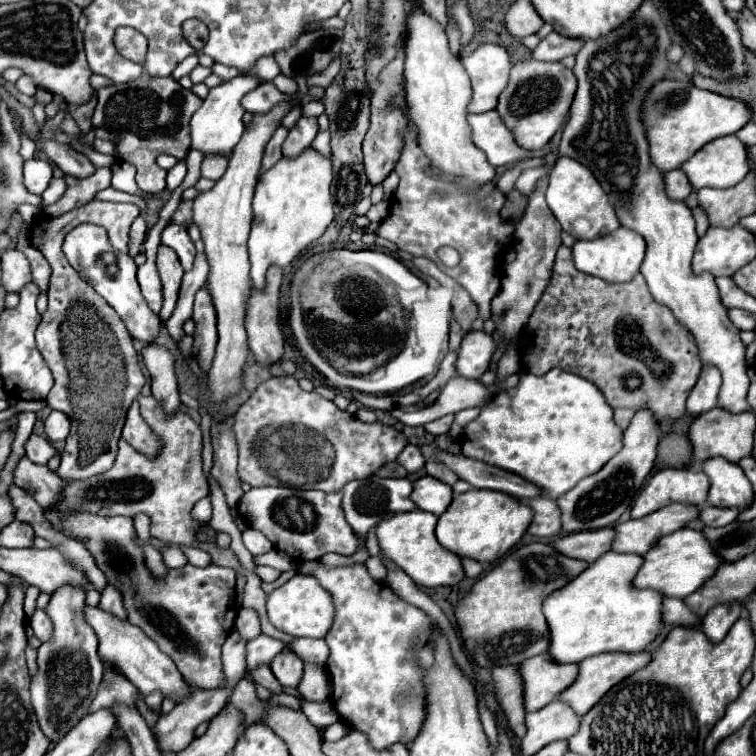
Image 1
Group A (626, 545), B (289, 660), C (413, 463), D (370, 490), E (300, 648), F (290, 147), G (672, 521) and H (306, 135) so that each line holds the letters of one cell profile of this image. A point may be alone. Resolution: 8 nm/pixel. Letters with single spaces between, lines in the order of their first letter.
A G
B
C
D
E
F H

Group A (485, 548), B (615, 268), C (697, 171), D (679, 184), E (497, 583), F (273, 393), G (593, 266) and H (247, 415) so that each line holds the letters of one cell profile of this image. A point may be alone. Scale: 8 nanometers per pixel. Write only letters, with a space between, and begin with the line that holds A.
A
B G
C
D
E
F H

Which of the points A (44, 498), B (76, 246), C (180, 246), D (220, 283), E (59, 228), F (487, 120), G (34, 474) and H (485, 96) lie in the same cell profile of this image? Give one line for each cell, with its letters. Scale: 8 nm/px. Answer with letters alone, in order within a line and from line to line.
A G
B
C
D
E
F
H

